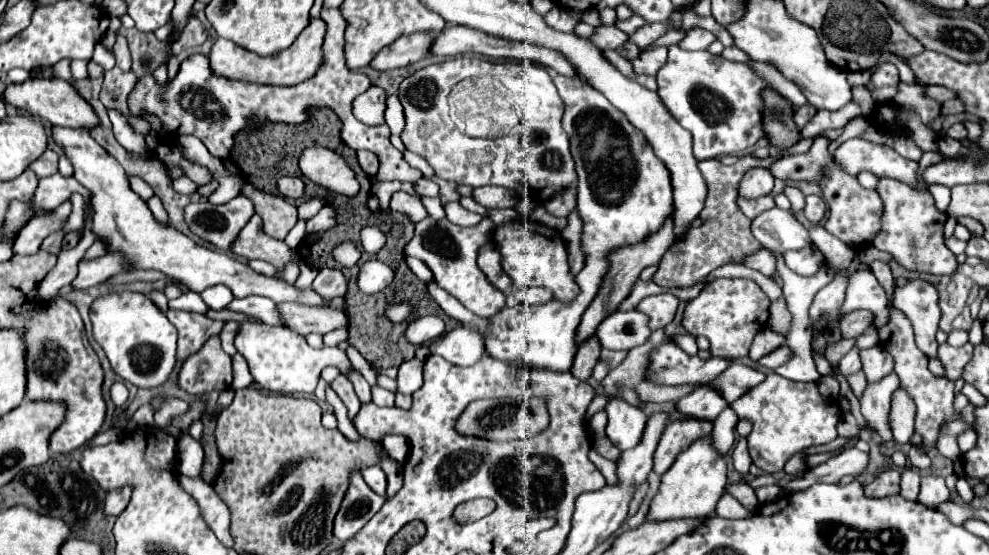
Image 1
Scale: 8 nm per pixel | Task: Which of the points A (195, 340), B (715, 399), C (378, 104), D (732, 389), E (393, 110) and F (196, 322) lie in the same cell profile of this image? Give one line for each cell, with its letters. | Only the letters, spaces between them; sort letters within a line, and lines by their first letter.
A F
B
C
D
E

